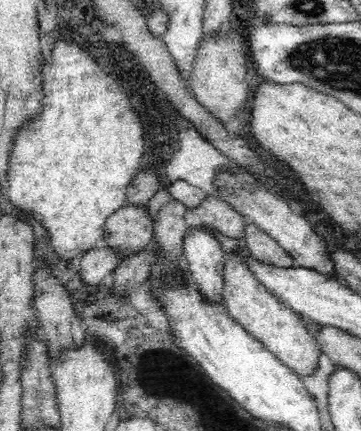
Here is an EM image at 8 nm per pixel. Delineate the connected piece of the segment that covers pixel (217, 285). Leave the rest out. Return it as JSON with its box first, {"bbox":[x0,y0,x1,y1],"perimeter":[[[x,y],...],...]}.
{"bbox":[182,227,226,302],"perimeter":[[[198,227],[188,228],[182,243],[183,257],[187,270],[193,273],[194,281],[200,286],[201,293],[210,300],[224,302],[223,299],[223,269],[225,267],[226,253],[220,249],[220,243],[204,229]]]}

